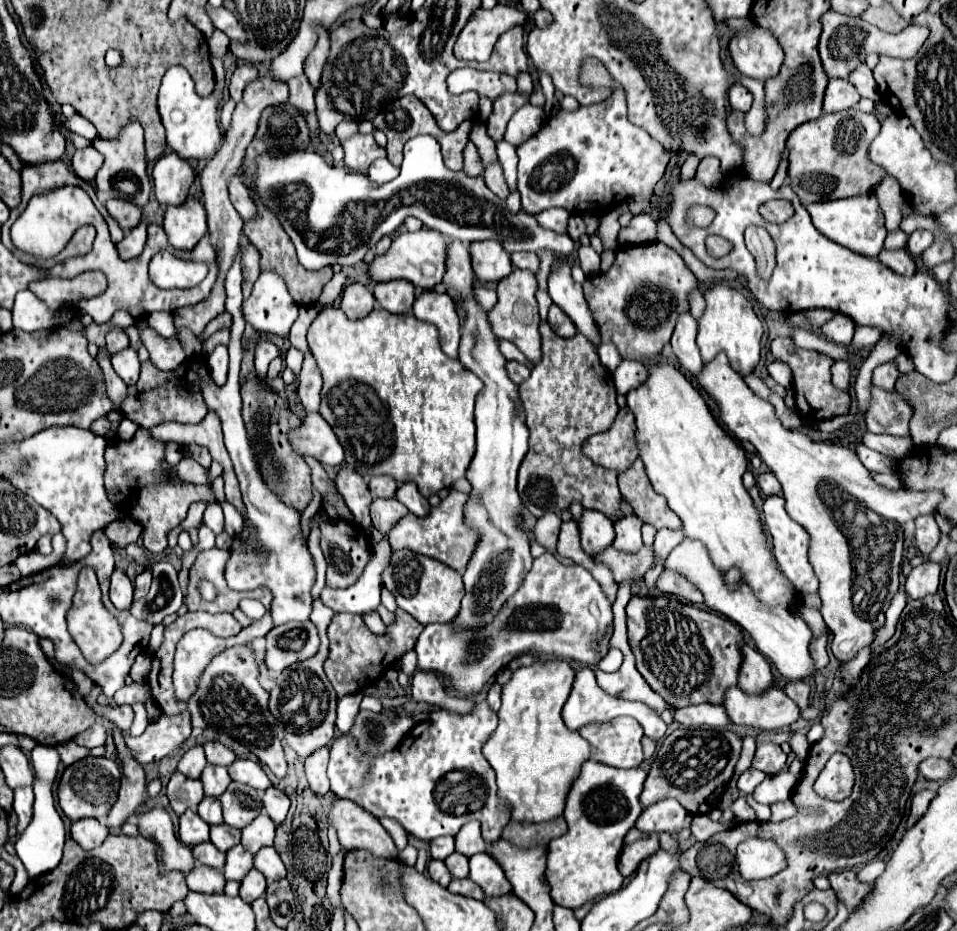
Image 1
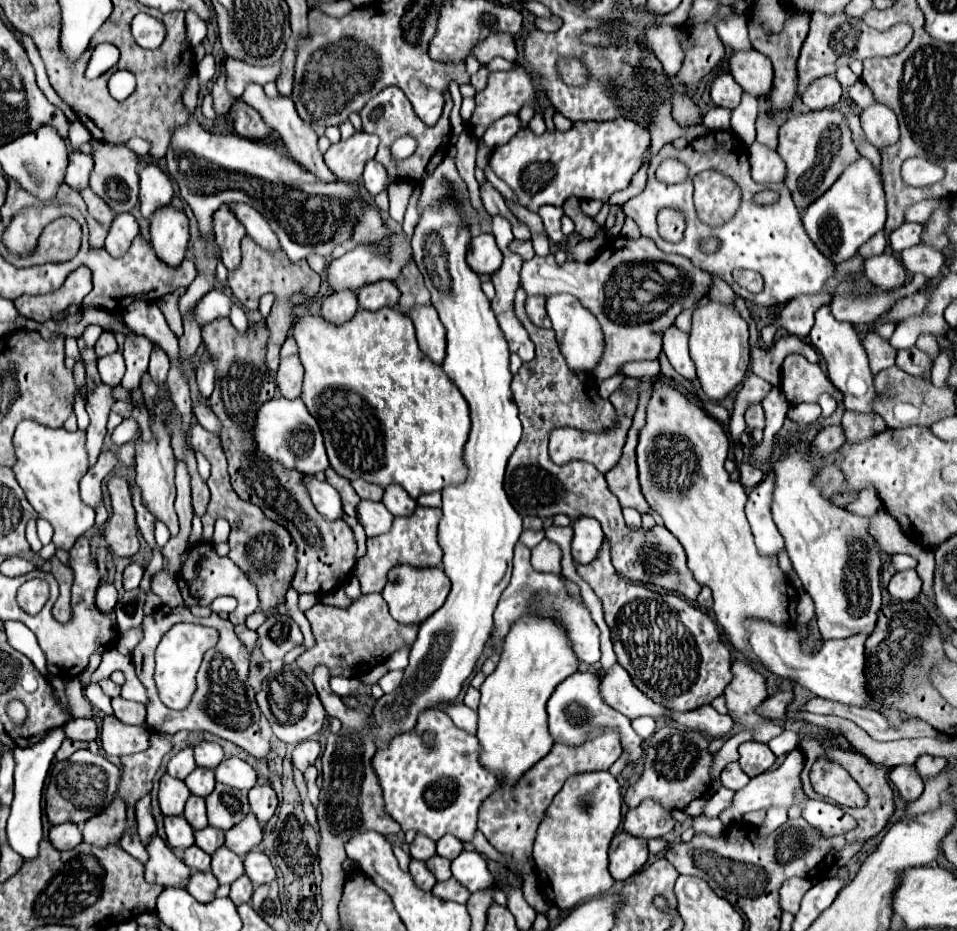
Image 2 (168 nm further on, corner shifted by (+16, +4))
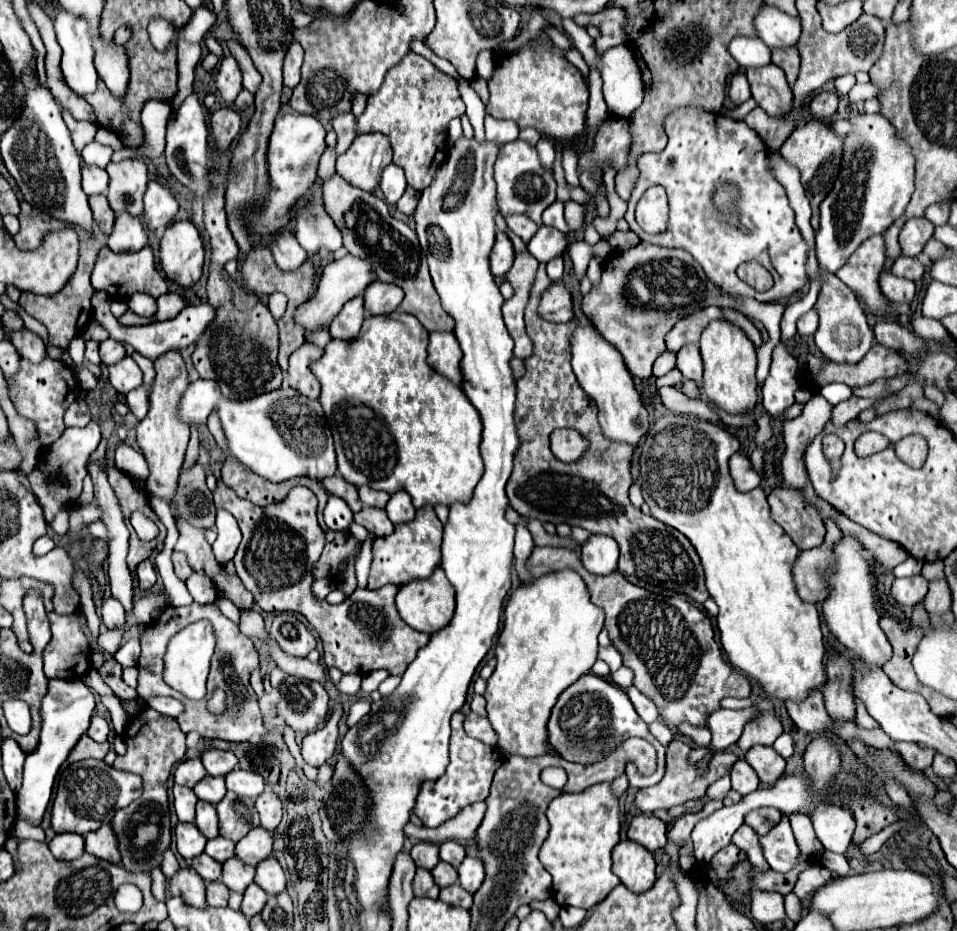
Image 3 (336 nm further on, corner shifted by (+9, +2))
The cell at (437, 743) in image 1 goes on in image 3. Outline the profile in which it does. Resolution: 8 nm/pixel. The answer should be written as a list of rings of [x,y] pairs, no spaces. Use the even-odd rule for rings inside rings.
[[[459,711],[451,717],[451,743],[449,743],[449,767],[445,775],[437,781],[427,781],[421,785],[421,793],[415,805],[415,815],[423,821],[427,827],[439,827],[447,819],[455,817],[463,807],[485,801],[489,795],[489,787],[493,781],[493,773],[503,763],[503,755],[497,747],[489,747],[473,737],[469,737],[463,731],[463,719],[465,715]]]

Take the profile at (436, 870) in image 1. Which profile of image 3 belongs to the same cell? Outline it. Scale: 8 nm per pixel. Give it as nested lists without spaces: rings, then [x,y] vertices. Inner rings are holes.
[[[417,869],[415,879],[413,879],[413,893],[415,893],[415,897],[429,897],[429,899],[439,897],[439,887],[435,885],[429,871]]]

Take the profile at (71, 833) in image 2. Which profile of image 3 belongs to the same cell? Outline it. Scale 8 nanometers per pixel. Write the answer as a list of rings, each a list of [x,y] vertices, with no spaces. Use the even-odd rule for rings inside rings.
[[[59,833],[49,841],[49,851],[53,853],[55,859],[61,861],[75,861],[83,855],[85,841],[81,835],[75,833]]]

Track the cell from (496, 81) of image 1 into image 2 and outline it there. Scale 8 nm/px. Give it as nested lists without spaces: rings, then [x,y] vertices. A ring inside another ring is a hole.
[[[480,67],[480,69],[478,69],[478,73],[474,73],[474,75],[472,75],[470,83],[474,85],[474,89],[476,89],[476,91],[480,91],[480,89],[484,89],[484,87],[486,87],[486,83],[488,83],[488,75],[490,75],[490,71],[488,71],[486,67]]]

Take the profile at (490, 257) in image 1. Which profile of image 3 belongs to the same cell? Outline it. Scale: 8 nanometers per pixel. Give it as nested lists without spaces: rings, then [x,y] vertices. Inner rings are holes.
[[[497,233],[497,241],[491,251],[491,273],[503,277],[515,261],[515,249],[511,249],[511,239],[505,233]]]

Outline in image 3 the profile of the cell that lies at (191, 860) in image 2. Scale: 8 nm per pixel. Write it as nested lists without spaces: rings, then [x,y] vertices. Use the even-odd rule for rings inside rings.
[[[199,855],[199,857],[195,857],[195,859],[191,861],[191,867],[193,867],[207,883],[221,879],[221,863],[215,861],[215,859],[211,859],[209,855]]]

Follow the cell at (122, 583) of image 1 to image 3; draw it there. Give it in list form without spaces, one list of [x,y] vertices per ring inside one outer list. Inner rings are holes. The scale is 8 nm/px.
[[[107,597],[101,607],[101,621],[107,629],[123,629],[127,625],[123,605],[115,597]]]

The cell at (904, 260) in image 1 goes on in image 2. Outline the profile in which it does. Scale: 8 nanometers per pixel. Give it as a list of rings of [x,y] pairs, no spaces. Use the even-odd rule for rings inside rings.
[[[892,253],[868,257],[864,261],[864,273],[874,285],[882,289],[898,289],[904,285],[906,279],[906,271],[902,263]]]

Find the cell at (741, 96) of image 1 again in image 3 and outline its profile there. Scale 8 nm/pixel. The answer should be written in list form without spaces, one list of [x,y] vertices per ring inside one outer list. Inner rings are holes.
[[[735,73],[735,75],[733,75],[727,93],[729,93],[729,99],[733,101],[733,105],[741,105],[743,101],[747,101],[747,99],[751,97],[749,83],[747,83],[745,73]]]

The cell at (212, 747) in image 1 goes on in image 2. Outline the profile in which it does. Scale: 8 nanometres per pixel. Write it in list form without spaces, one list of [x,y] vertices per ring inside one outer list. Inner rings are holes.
[[[200,741],[198,745],[194,745],[194,759],[196,759],[198,767],[214,769],[224,759],[224,751],[222,751],[222,747],[218,743]]]

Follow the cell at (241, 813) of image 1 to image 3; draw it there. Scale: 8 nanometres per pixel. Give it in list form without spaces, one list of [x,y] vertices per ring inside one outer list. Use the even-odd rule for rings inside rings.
[[[231,791],[223,797],[217,805],[219,815],[219,833],[231,841],[239,841],[245,837],[253,827],[259,825],[259,815],[251,799],[243,799]]]

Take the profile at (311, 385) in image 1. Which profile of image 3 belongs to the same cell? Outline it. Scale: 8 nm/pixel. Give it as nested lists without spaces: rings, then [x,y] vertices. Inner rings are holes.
[[[303,343],[289,357],[289,383],[301,395],[309,399],[317,399],[321,393],[321,385],[311,371],[311,363],[323,355],[323,349],[313,343]]]

